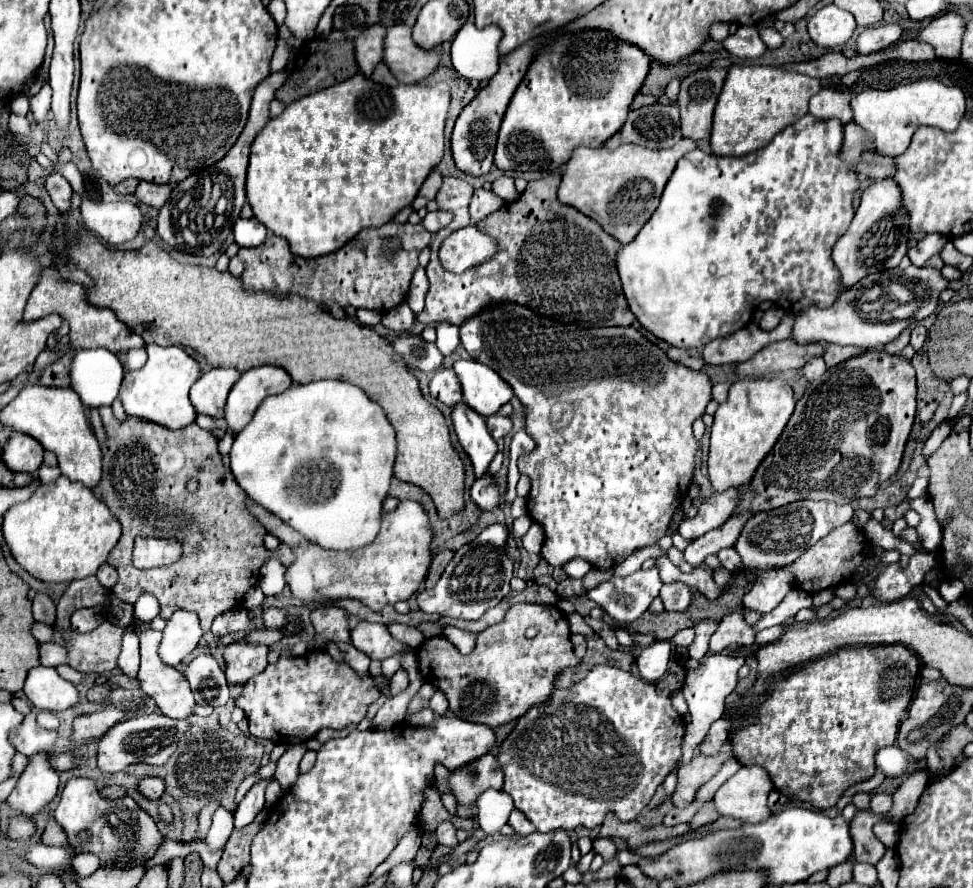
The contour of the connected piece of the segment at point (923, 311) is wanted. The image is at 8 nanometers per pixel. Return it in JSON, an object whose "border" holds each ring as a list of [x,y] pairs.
{"border":[[[908,266],[906,270],[902,270],[902,278],[906,280],[916,280],[916,282],[922,282],[926,286],[926,292],[928,292],[928,300],[926,300],[926,306],[922,306],[916,314],[914,314],[914,320],[920,322],[922,318],[926,316],[932,316],[938,308],[938,302],[940,302],[940,294],[948,288],[948,280],[940,274],[938,268],[916,268],[916,266]]]}

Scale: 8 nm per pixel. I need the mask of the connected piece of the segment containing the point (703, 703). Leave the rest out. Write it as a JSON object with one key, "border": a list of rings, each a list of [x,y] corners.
{"border":[[[710,654],[704,658],[704,662],[696,668],[696,670],[688,670],[684,686],[682,686],[682,694],[686,698],[688,710],[690,710],[690,724],[686,726],[686,736],[684,736],[684,758],[680,762],[686,764],[692,760],[696,746],[704,740],[708,728],[712,726],[712,722],[716,722],[718,718],[722,718],[724,714],[724,700],[728,694],[734,692],[736,684],[738,684],[738,670],[744,664],[742,656],[724,656],[724,654]]]}

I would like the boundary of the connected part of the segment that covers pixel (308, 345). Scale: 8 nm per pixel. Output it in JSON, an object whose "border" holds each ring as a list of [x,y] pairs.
{"border":[[[74,192],[72,196],[74,210],[70,210],[68,214],[60,214],[60,220],[52,232],[50,252],[66,254],[68,260],[72,258],[72,262],[78,268],[82,268],[96,280],[94,288],[86,288],[88,300],[94,306],[114,310],[116,316],[128,328],[132,328],[132,332],[140,334],[146,344],[158,344],[158,346],[182,344],[200,352],[212,366],[232,366],[238,368],[240,372],[246,372],[262,364],[274,364],[284,368],[296,384],[308,384],[310,380],[330,378],[330,380],[344,380],[362,388],[368,394],[368,398],[372,398],[384,408],[390,424],[396,430],[398,458],[394,464],[394,476],[402,482],[410,482],[426,490],[434,500],[440,518],[450,518],[464,510],[464,462],[450,442],[446,418],[436,406],[432,406],[422,396],[416,376],[398,358],[398,354],[394,352],[392,344],[386,338],[378,336],[372,328],[354,322],[352,318],[334,318],[326,308],[318,306],[314,300],[298,298],[296,294],[278,296],[266,292],[248,292],[242,290],[242,280],[232,276],[228,270],[218,272],[216,268],[208,266],[180,264],[154,240],[146,242],[138,250],[108,248],[100,244],[100,240],[92,236],[84,226],[78,224],[80,200],[82,196]]]}

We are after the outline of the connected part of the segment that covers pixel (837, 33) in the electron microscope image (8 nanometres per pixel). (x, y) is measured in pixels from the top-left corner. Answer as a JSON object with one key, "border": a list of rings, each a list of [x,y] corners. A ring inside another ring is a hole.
{"border":[[[828,4],[820,8],[810,20],[808,20],[808,34],[810,38],[824,48],[836,48],[842,46],[854,32],[856,20],[850,12]]]}

